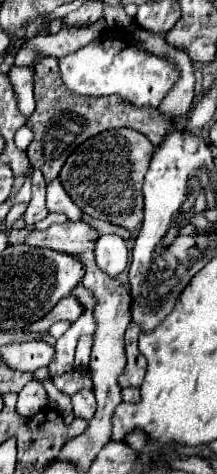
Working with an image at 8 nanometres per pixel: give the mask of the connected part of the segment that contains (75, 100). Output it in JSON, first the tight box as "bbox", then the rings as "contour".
{"bbox":[27,58,173,182],"contour":[[[47,58],[47,64],[35,64],[35,102],[37,108],[31,116],[31,126],[35,132],[33,142],[29,144],[27,156],[33,168],[41,170],[45,182],[55,180],[67,160],[67,156],[87,138],[111,130],[111,128],[133,128],[145,134],[153,146],[157,146],[167,132],[173,130],[171,116],[163,116],[157,108],[139,108],[131,102],[121,100],[119,96],[79,96],[71,92],[59,74],[57,58]]]}

